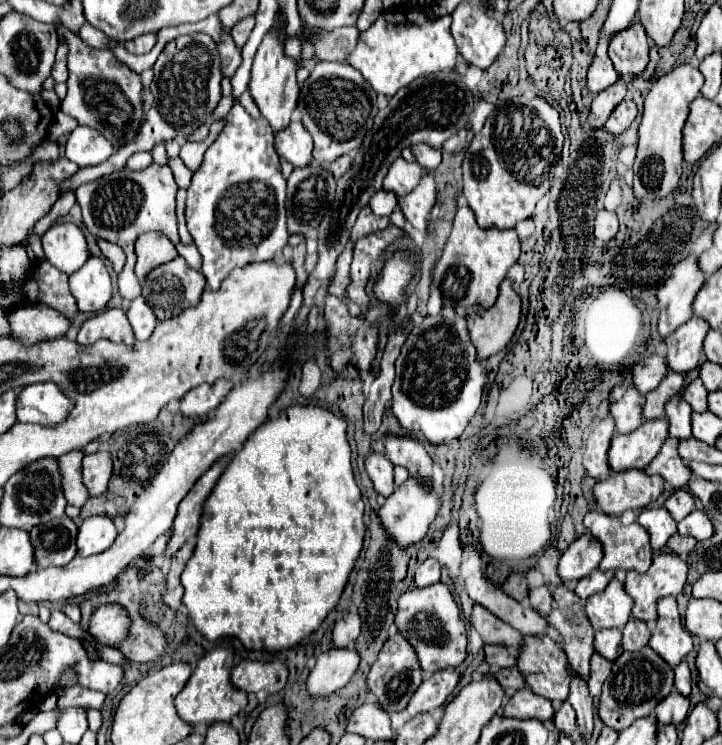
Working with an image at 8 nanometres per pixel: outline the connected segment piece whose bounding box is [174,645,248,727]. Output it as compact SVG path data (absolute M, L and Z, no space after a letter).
M222 645L210 653L206 653L200 661L198 661L198 667L194 669L192 677L188 679L186 687L180 691L180 695L174 699L174 705L176 705L176 711L178 715L188 723L188 725L198 725L198 723L204 723L204 725L212 725L212 723L218 723L218 721L232 721L234 715L238 715L240 711L246 709L248 705L248 699L246 699L246 693L236 689L232 683L230 683L230 669L234 665L232 661L232 651Z

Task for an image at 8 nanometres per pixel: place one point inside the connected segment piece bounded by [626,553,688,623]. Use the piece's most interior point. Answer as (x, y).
(667, 576)

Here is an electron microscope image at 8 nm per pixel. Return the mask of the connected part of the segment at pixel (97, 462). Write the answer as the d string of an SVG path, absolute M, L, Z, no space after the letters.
M108 451L84 455L82 477L84 477L84 485L90 491L90 497L96 497L106 491L110 475L112 475L112 457Z

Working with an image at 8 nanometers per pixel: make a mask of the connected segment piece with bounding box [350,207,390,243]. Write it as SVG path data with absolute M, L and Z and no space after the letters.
M364 207L364 209L360 211L360 215L358 215L356 225L352 227L350 241L356 243L358 239L362 239L362 237L366 237L366 235L370 235L370 233L376 233L376 231L380 231L380 229L386 229L388 223L390 223L388 217L376 217L368 207Z

